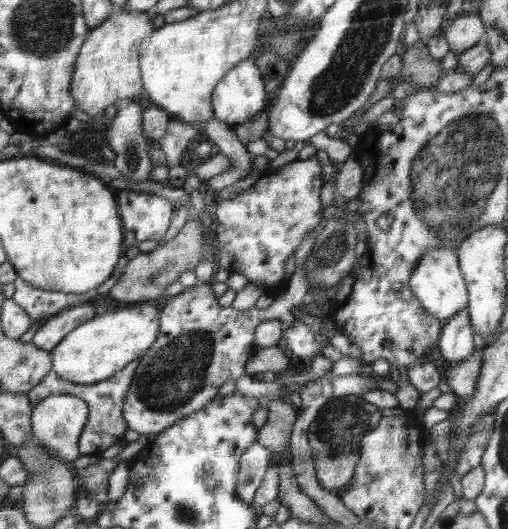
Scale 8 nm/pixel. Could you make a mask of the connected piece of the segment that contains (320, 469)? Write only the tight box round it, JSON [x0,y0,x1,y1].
[307,394,381,491]

